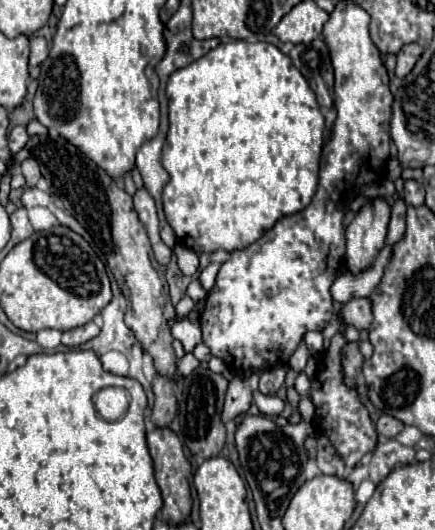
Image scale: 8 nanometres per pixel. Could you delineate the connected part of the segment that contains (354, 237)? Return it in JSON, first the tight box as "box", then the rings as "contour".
{"box":[345,198,391,272],"contour":[[[383,198],[369,200],[349,224],[345,262],[351,272],[359,272],[375,260],[379,250],[385,246],[387,226],[391,218],[391,206]]]}

